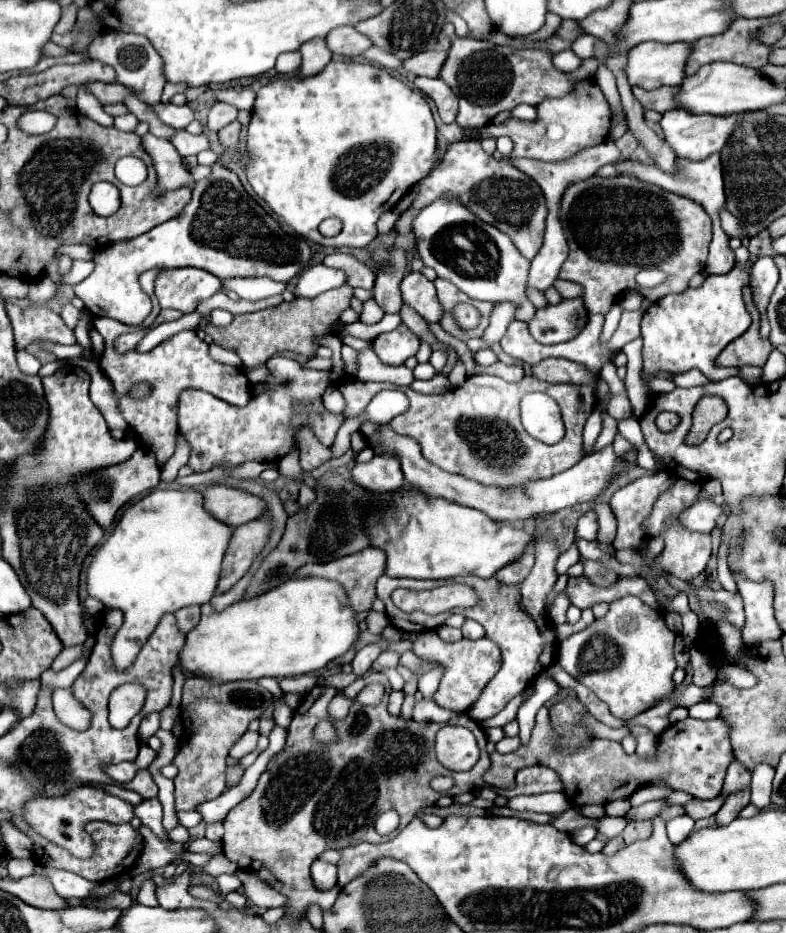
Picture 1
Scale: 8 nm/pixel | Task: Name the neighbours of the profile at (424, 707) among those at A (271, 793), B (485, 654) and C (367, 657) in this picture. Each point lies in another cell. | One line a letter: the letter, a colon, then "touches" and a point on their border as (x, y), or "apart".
A: touches (426, 721)
B: touches (444, 707)
C: apart

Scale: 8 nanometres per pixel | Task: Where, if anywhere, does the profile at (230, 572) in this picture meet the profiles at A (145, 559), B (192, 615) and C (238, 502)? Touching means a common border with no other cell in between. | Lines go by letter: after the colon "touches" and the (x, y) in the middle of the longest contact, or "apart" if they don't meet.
A: touches (221, 560)
B: apart
C: touches (250, 521)

